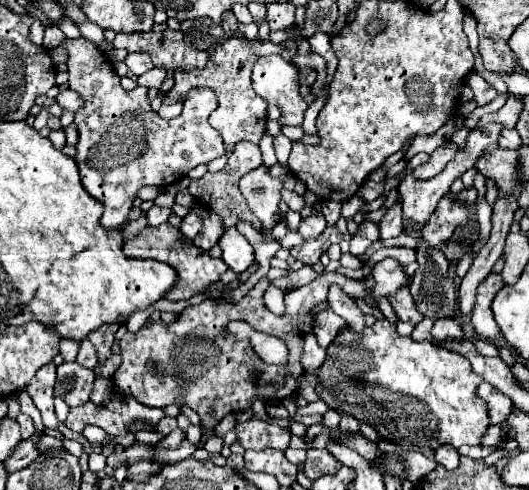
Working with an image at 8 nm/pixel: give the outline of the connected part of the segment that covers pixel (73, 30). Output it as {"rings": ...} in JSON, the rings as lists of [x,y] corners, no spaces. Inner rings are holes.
{"rings":[[[63,19],[63,23],[57,23],[57,27],[65,33],[65,37],[69,37],[69,39],[77,39],[77,37],[81,37],[81,33],[79,33],[79,27],[71,21],[71,19]]]}

